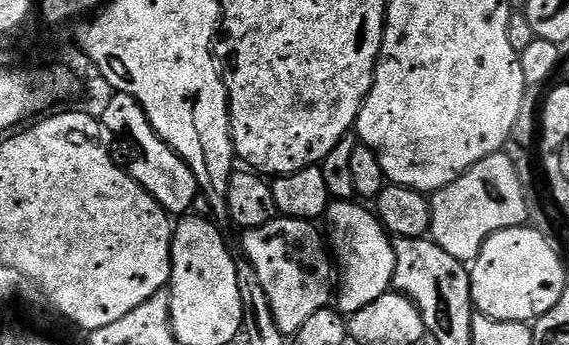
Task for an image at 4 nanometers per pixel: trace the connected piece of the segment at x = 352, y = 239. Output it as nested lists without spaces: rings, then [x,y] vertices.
[[[333,201],[327,212],[327,239],[340,271],[335,307],[345,317],[359,313],[359,309],[367,309],[371,301],[379,301],[379,297],[390,294],[395,273],[393,239],[376,214],[360,205],[365,206],[357,201]]]

